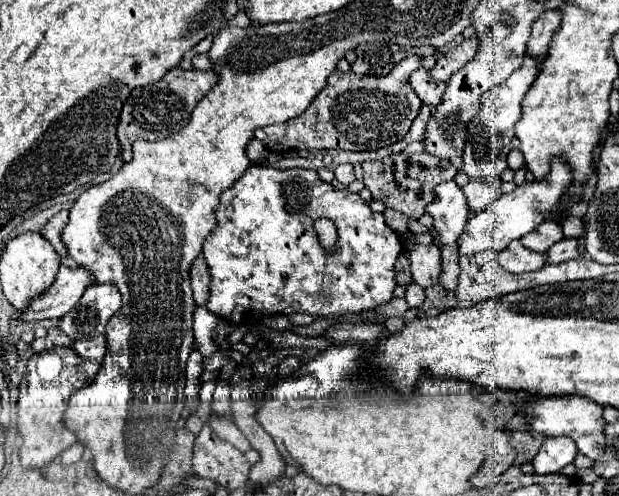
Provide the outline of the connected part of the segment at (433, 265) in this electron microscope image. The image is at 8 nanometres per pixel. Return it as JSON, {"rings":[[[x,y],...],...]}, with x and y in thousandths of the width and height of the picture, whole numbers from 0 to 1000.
{"rings":[[[658,472],[651,512],[661,520],[661,540],[664,540],[670,573],[677,573],[680,581],[693,581],[709,569],[712,504],[703,492],[683,496],[670,488],[664,472]]]}

